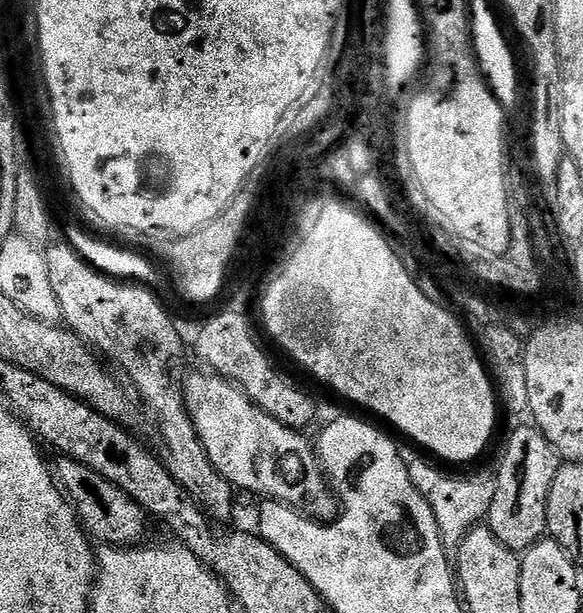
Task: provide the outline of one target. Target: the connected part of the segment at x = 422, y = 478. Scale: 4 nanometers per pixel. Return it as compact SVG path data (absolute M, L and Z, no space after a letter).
M416 459L408 463L408 472L414 489L418 489L418 493L434 513L434 521L438 525L445 548L456 549L469 531L487 516L494 501L496 477L491 470L480 471L469 479L463 479L460 475L447 475L446 472L431 467L424 459Z

